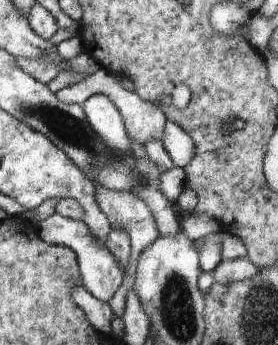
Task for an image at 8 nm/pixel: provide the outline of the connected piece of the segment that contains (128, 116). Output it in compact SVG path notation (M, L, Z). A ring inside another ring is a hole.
M98 69L94 74L88 75L86 78L66 86L55 93L56 98L68 104L81 105L90 95L94 93L105 94L114 106L121 112L127 135L131 140L136 140L138 144L146 144L147 141L160 141L165 131L167 120L165 114L160 110L159 106L142 100L136 92L126 90L119 80L110 74L106 69Z

